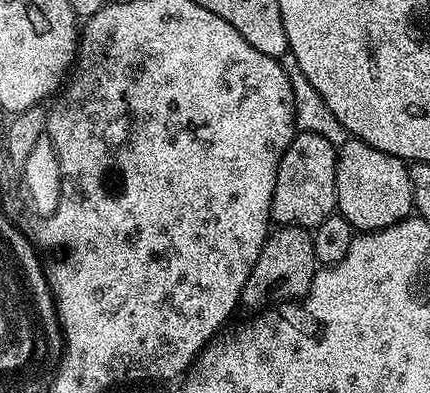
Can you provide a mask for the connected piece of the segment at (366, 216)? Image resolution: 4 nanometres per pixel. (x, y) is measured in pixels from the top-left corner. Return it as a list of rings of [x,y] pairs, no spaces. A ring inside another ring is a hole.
[[[350,138],[348,143],[340,144],[337,152],[335,189],[337,211],[357,233],[390,227],[400,219],[410,218],[413,211],[411,177],[406,160],[391,153],[383,153],[383,149],[375,149],[362,139]]]

